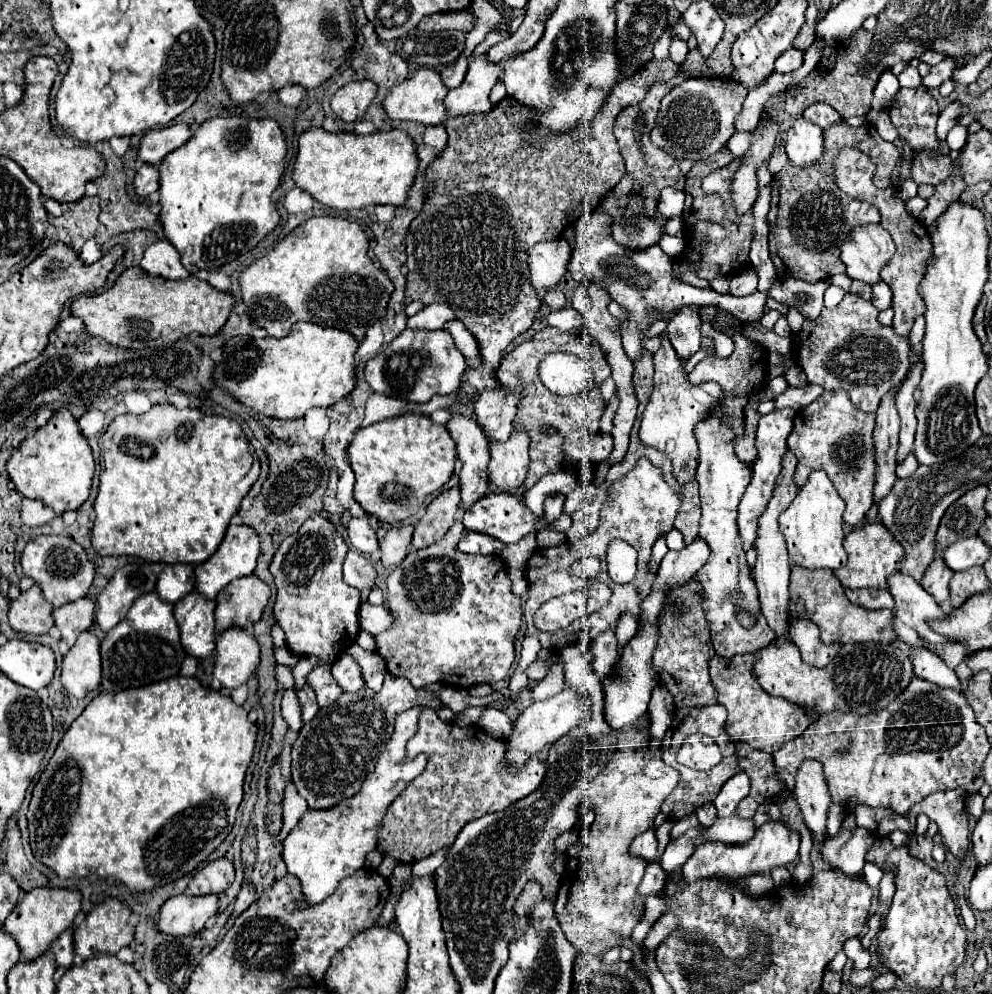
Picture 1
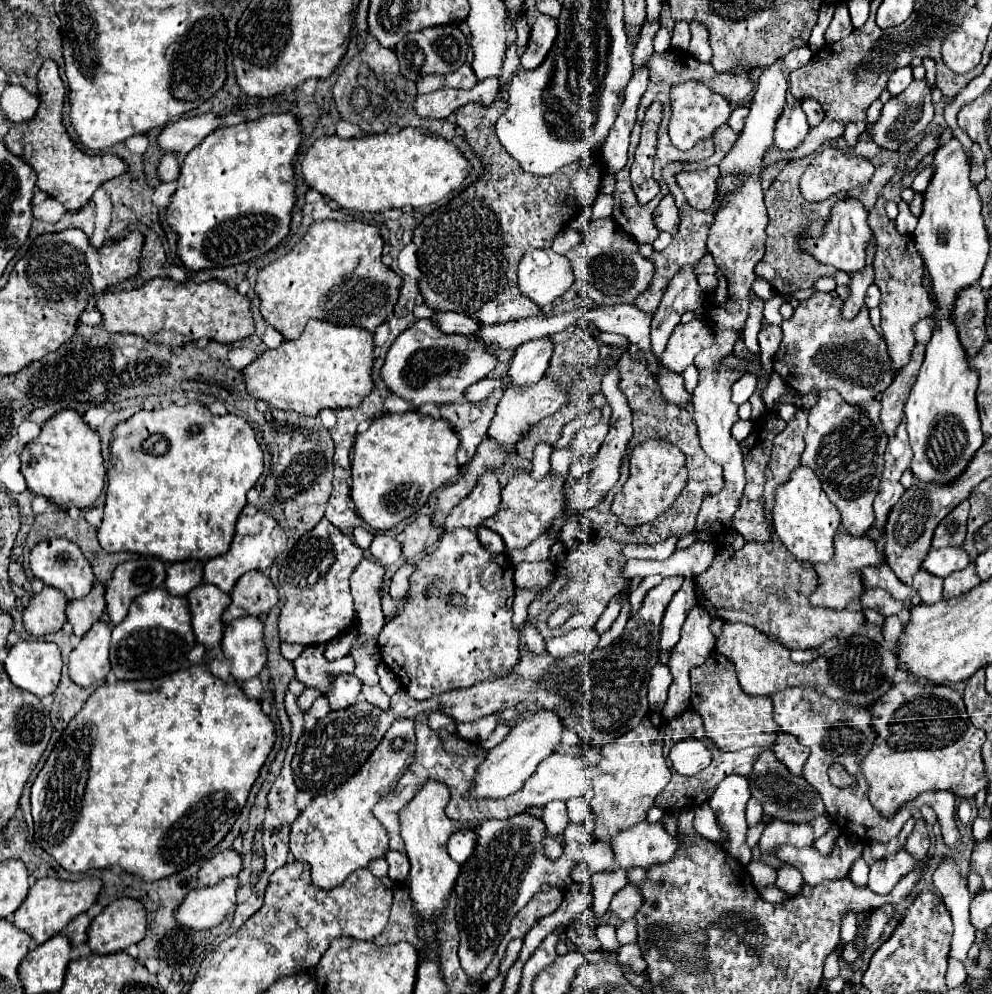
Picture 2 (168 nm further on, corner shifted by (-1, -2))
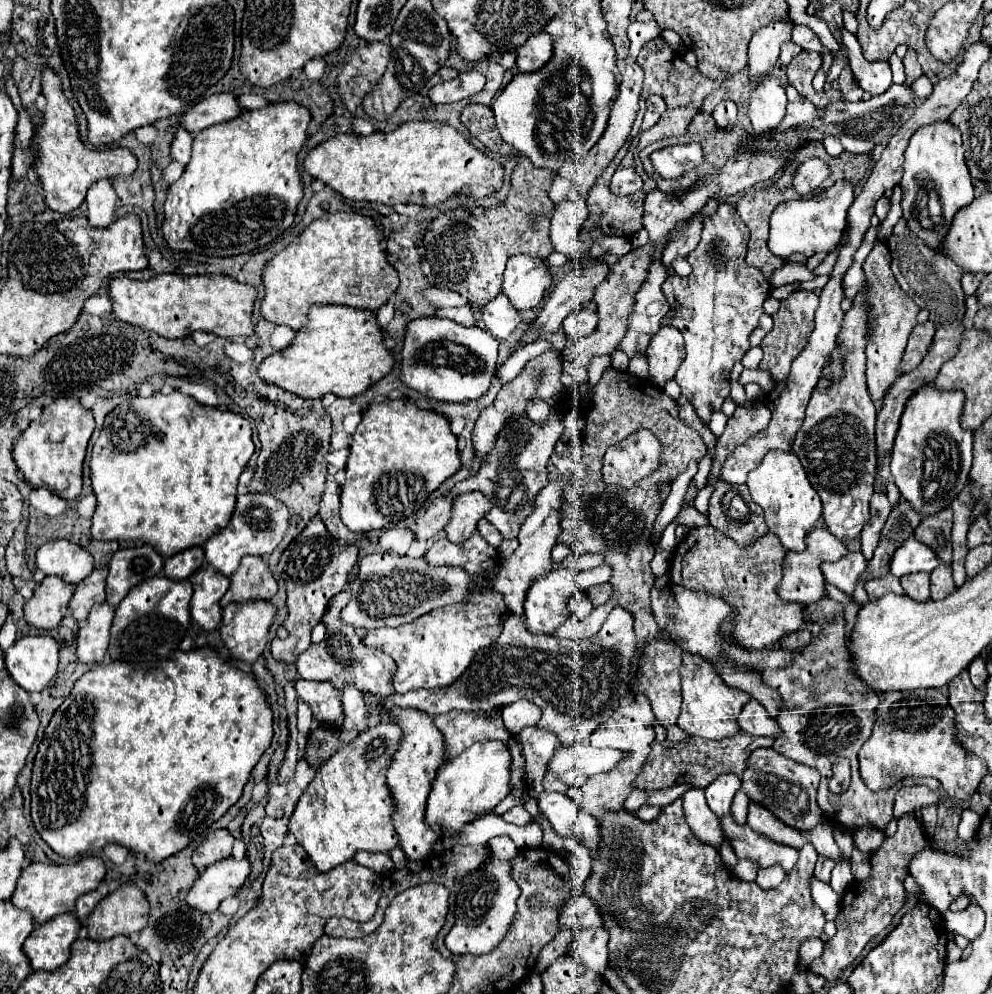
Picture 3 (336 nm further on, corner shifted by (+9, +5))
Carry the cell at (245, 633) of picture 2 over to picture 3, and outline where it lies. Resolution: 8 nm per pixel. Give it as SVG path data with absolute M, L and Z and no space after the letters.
M265 600L253 604L227 604L221 620L221 642L233 660L255 664L267 644L275 608Z

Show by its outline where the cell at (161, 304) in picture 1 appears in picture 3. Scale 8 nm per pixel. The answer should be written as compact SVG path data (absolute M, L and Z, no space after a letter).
M159 274L151 280L129 280L125 276L109 280L109 300L113 302L111 314L117 320L129 322L143 330L153 330L168 339L185 338L197 330L215 336L233 338L253 334L253 302L257 290L241 284L229 276L179 276Z

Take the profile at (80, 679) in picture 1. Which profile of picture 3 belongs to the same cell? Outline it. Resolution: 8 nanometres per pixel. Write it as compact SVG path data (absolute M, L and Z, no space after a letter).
M95 604L85 624L79 626L77 632L77 662L97 664L103 660L107 644L109 644L109 628L113 620L115 608L105 604Z

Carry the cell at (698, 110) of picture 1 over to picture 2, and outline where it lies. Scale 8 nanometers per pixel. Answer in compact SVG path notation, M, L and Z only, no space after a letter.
M685 81L685 83L673 85L671 105L673 105L673 115L669 121L669 137L671 137L671 143L681 151L689 151L699 139L709 139L713 131L723 123L727 123L731 115L731 107L727 99L709 91L703 83L697 83L697 81Z

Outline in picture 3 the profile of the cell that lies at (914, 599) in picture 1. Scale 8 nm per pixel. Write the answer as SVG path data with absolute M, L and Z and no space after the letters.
M853 552L853 554L843 556L837 562L825 562L821 568L823 568L823 576L829 584L851 594L855 590L859 578L867 570L867 564L869 562L861 552Z

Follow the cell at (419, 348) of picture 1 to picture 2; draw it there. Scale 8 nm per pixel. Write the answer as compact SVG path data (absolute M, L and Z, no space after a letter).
M419 319L395 339L387 353L381 375L395 395L415 401L415 405L421 407L425 403L455 403L467 387L485 379L495 367L495 353L487 351L485 343L481 343L475 335L443 333L433 319Z

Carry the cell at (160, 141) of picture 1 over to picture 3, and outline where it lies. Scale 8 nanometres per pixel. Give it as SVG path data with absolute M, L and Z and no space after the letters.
M213 94L179 116L179 126L191 134L197 134L199 130L205 130L217 122L227 122L239 116L239 112L241 110L233 94Z

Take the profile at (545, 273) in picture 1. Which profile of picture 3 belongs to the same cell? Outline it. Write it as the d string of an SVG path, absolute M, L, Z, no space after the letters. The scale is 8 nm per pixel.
M515 254L509 258L503 292L517 310L535 308L551 284L553 272L547 260L529 254Z

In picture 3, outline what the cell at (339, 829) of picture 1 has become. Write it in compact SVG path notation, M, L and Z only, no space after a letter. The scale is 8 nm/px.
M395 722L377 724L351 740L319 768L289 820L289 834L305 848L319 872L351 860L357 852L389 852L397 846L391 824L391 798L385 786L391 756L399 750L401 728Z

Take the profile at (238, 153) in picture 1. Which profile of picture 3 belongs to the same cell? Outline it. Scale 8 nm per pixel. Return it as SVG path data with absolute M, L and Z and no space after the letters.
M275 102L275 104L267 104L261 110L251 110L251 112L241 112L237 118L229 120L229 122L221 122L215 126L209 126L207 130L201 130L193 136L193 150L191 150L191 160L185 166L185 172L181 174L181 178L169 186L167 190L167 200L165 200L165 220L163 220L163 236L169 244L171 250L175 252L195 252L195 254L203 254L203 256L237 256L243 252L253 252L257 248L267 246L269 242L273 242L281 232L285 232L295 218L295 210L297 204L303 196L303 184L301 184L301 176L297 172L297 152L303 148L305 140L307 140L307 124L311 120L311 114L305 106L297 104L297 102Z

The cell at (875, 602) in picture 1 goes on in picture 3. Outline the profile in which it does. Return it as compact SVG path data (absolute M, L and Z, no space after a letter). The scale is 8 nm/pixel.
M891 574L875 578L875 580L867 580L865 582L865 590L867 590L867 594L869 594L871 600L877 600L877 598L889 594L889 592L893 592L893 594L905 594L899 578L891 576Z

